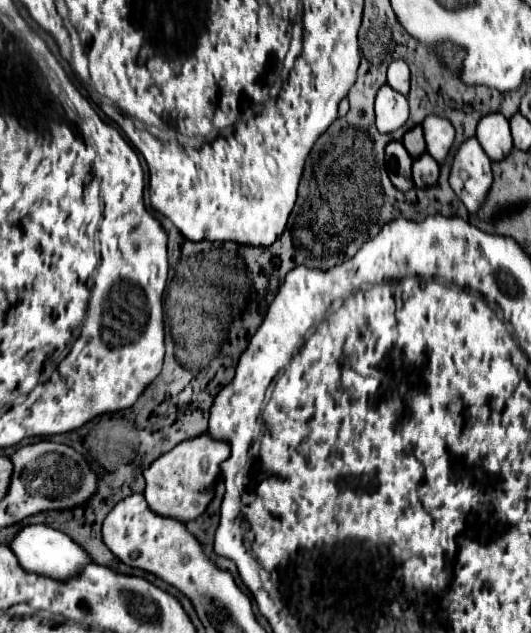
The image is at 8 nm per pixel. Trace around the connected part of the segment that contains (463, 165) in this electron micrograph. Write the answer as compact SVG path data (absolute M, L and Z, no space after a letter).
M475 137L467 139L455 153L449 181L457 197L465 203L467 211L475 215L485 203L489 187L493 185L491 159L485 155Z

